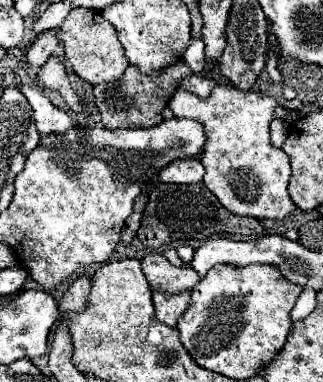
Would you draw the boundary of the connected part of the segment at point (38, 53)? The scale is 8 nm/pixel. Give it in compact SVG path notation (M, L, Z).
M52 28L36 38L36 42L30 46L30 50L26 54L30 66L42 66L50 56L56 56L56 58L64 60L64 66L68 68L68 60L64 56L64 46L60 44L56 34L58 34L58 28Z

